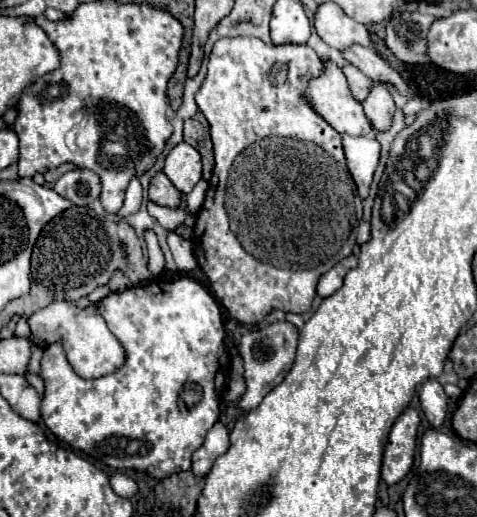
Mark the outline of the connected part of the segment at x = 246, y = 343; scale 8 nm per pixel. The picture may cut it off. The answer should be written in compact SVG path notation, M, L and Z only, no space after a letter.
M276 322L242 336L238 344L238 352L242 354L244 360L244 378L248 388L240 400L240 408L244 410L256 408L260 400L286 378L296 356L296 346L298 346L298 330L290 322Z

